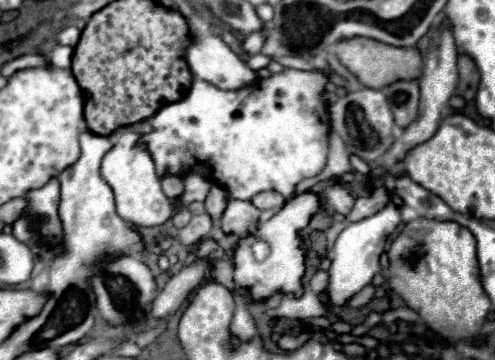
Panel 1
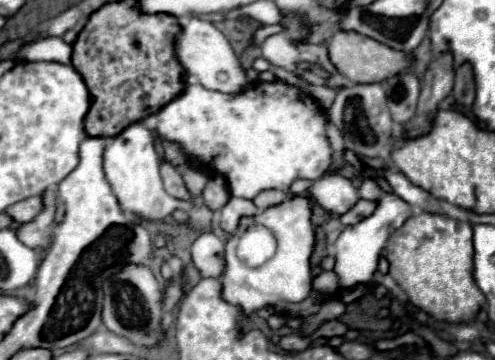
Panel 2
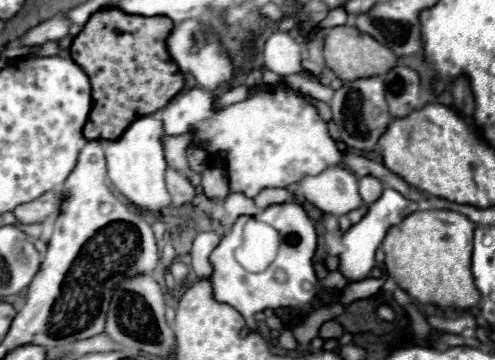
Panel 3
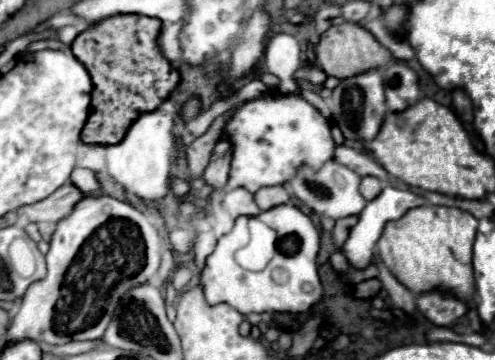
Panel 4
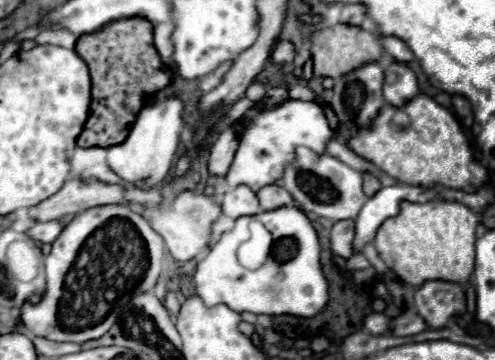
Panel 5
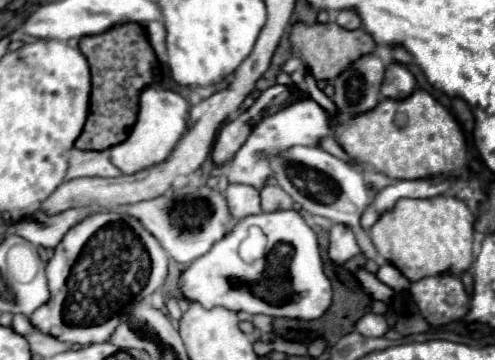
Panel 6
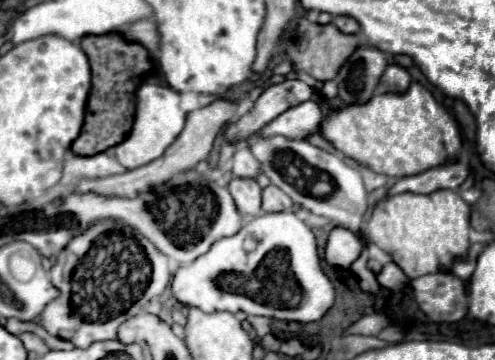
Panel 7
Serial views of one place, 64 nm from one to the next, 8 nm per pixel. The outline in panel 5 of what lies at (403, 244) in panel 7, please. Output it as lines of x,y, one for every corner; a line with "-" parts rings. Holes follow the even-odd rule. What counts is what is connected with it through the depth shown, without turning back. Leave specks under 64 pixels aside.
404,202
400,214
388,218
378,228
372,244
386,266
412,288
420,288
420,284
424,284
426,280
466,284
474,270
474,242
478,222
478,214
458,202

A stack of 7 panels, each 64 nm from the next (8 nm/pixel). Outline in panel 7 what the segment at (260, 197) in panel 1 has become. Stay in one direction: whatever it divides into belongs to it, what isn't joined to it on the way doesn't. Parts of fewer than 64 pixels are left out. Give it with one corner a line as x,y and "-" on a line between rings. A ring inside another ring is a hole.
274,184
262,190
262,210
264,212
282,212
282,210
292,210
292,208
294,208
292,200

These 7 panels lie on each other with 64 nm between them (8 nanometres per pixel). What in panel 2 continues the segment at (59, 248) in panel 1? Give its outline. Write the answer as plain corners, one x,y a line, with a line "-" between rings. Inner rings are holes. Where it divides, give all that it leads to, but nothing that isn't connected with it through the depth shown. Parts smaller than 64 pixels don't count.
46,190
42,194
42,210
40,214
26,222
26,224
20,224
16,228
16,234
18,238
34,248
34,250
44,250
48,252
50,250
50,236
48,236
48,228
52,226
54,222
54,210
56,210
56,192
54,190

